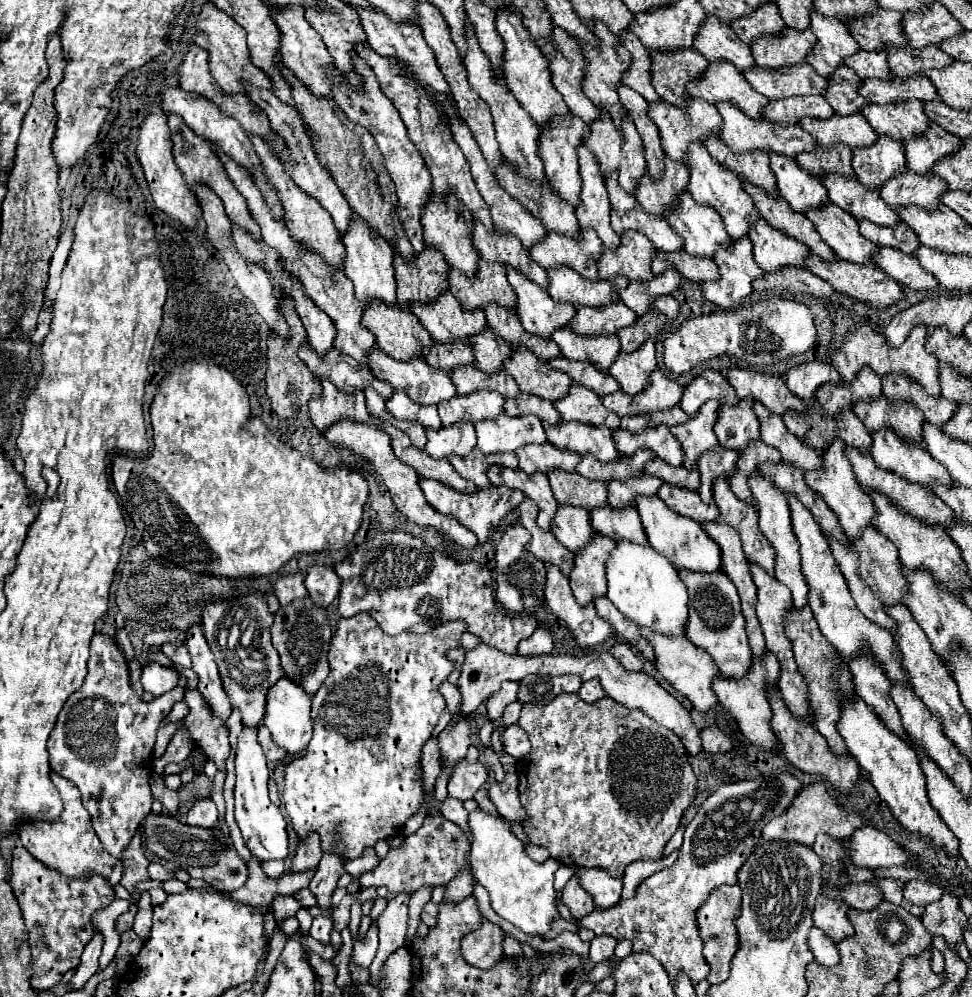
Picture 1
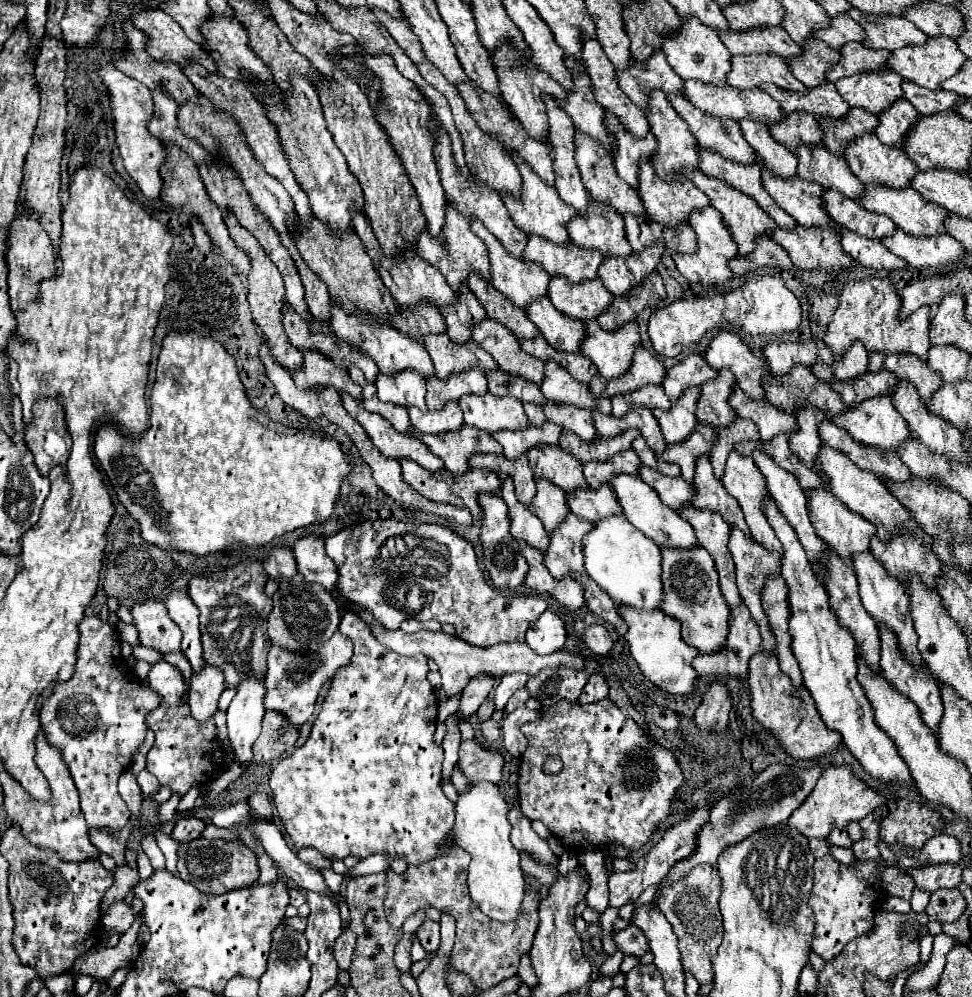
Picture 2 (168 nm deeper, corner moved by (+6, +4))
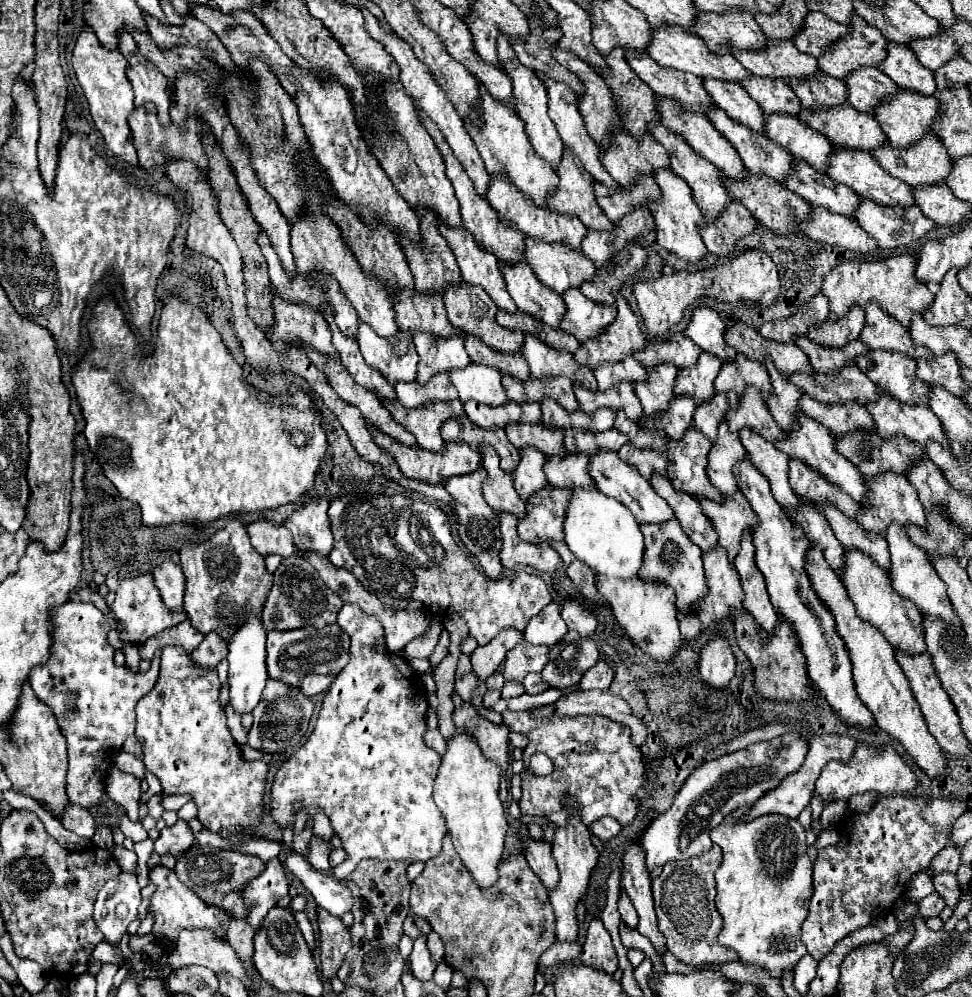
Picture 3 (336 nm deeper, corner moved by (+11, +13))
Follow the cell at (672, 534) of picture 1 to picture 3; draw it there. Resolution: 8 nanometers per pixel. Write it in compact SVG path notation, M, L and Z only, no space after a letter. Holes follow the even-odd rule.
M602 451L600 455L594 455L590 459L590 475L594 477L598 489L604 495L614 497L622 505L626 505L634 513L634 517L640 525L644 525L644 523L664 523L664 521L674 519L672 507L660 495L656 495L652 485L634 467L628 467L628 463L624 463L616 453Z

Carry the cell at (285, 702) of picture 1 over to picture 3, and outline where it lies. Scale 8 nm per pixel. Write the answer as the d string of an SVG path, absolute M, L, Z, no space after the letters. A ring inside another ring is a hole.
M326 625L322 629L296 629L296 631L270 631L266 639L268 651L268 675L302 691L306 697L314 697L330 687L334 675L338 675L348 663L350 637L338 625Z

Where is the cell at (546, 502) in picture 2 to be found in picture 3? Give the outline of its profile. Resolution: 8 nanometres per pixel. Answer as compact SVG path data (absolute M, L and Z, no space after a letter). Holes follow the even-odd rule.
M520 449L520 465L514 475L514 487L522 501L528 501L534 493L548 487L548 479L544 473L544 463L548 457L536 449Z

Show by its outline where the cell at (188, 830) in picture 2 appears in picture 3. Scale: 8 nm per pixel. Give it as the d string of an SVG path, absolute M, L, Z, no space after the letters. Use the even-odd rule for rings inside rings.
M178 819L172 827L164 827L164 829L160 831L160 837L156 839L154 851L156 851L158 855L164 855L164 853L178 855L178 853L186 851L192 843L194 843L194 833L192 833L192 829L188 827L186 821Z

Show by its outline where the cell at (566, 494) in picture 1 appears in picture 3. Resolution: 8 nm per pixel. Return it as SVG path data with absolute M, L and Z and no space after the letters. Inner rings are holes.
M508 425L506 435L516 449L536 447L548 457L566 457L564 429L548 429L544 425Z

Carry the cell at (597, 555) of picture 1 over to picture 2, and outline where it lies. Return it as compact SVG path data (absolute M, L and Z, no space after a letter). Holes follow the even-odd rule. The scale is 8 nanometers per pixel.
M569 512L569 516L549 534L549 548L543 554L543 564L557 580L573 572L583 572L581 540L591 528L591 522Z

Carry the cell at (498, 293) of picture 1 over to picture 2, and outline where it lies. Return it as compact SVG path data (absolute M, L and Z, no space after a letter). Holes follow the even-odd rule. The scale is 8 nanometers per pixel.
M449 204L447 214L445 214L445 240L437 240L435 236L429 236L429 230L425 228L425 232L421 232L421 236L417 240L417 252L429 264L433 264L435 268L441 270L441 274L447 278L453 292L459 292L459 284L467 280L471 270L477 270L483 278L491 278L487 248L485 248L483 240L477 238L469 230L469 220L465 220L465 216L461 216L461 212L457 212L457 208L453 208L453 204Z

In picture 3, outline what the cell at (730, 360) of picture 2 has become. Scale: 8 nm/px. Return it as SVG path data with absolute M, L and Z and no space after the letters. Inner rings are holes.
M696 309L692 315L692 321L686 329L686 335L706 353L716 355L722 363L730 363L736 359L736 351L728 347L724 341L726 323L720 319L720 315L712 309Z

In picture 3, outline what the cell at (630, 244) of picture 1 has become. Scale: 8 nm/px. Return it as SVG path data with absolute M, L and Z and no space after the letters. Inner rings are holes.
M564 151L562 167L556 171L560 177L560 191L552 195L550 209L560 215L576 215L588 229L614 231L614 223L600 209L594 195L594 179L584 171L582 163Z

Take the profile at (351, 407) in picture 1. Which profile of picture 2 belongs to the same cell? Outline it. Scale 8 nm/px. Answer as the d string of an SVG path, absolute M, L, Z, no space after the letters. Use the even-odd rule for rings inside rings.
M305 350L303 366L293 374L297 388L313 388L313 386L333 386L339 392L347 392L353 398L361 398L361 388L349 378L349 374L333 364L323 352Z

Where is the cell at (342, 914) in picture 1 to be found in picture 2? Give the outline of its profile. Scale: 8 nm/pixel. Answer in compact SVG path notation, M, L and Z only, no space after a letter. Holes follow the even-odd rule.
M345 930L335 942L335 960L343 972L347 972L351 966L351 954L355 946L357 946L357 936L351 930Z

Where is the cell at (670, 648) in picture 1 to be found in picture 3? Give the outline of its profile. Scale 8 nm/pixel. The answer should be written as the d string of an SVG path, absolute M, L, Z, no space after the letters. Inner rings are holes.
M596 577L598 593L604 595L622 627L624 635L638 645L646 655L654 661L670 663L682 645L682 637L678 631L678 607L676 595L664 583L644 583L642 579L608 579Z

